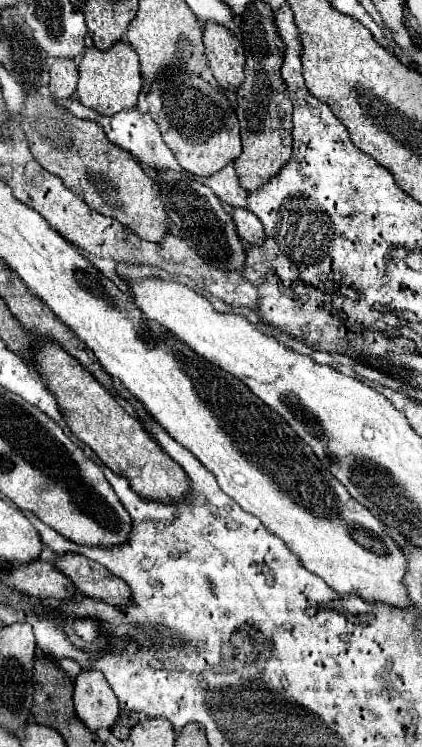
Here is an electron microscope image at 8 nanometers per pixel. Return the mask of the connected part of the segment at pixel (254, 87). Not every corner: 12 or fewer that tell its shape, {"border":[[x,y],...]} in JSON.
{"border":[[274,11],[242,15],[246,79],[236,91],[240,185],[290,159],[292,103]]}

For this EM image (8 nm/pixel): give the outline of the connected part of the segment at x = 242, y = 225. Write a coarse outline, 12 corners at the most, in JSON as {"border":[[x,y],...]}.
{"border":[[232,207],[238,235],[246,243],[262,245],[264,229],[254,213]]}

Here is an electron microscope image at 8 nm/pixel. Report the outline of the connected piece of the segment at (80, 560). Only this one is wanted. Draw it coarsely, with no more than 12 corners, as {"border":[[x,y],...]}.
{"border":[[78,553],[54,565],[84,595],[126,605],[128,585]]}

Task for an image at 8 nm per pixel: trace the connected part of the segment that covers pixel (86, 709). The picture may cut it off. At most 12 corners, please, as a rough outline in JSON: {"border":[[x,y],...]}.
{"border":[[98,669],[74,679],[76,715],[92,731],[118,719],[116,695]]}

